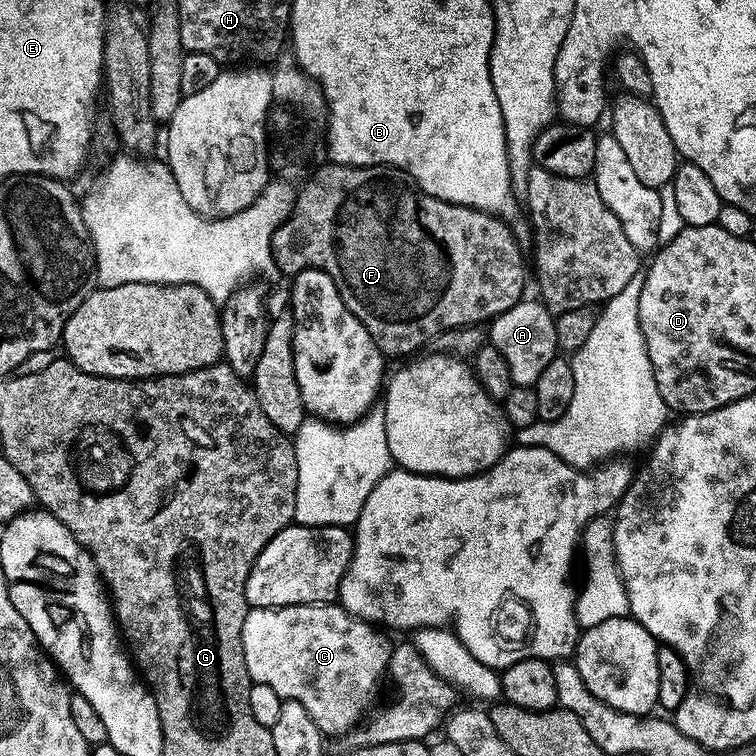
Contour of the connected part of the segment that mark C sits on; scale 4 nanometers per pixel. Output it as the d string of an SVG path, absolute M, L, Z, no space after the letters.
M336 602L249 608L246 622L242 622L242 654L246 658L246 670L253 684L270 686L270 690L274 690L281 701L302 702L306 714L314 718L318 730L325 737L343 737L369 715L370 709L377 703L375 700L380 692L380 683L388 676L388 663L394 644L383 634L377 625L351 616Z

